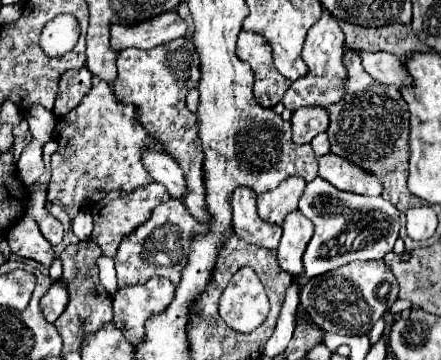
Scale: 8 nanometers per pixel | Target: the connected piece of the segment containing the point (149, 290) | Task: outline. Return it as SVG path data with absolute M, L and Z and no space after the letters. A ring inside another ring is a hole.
M151 278L145 284L123 286L113 296L113 322L131 344L145 340L145 322L161 314L173 300L175 286L167 278Z

